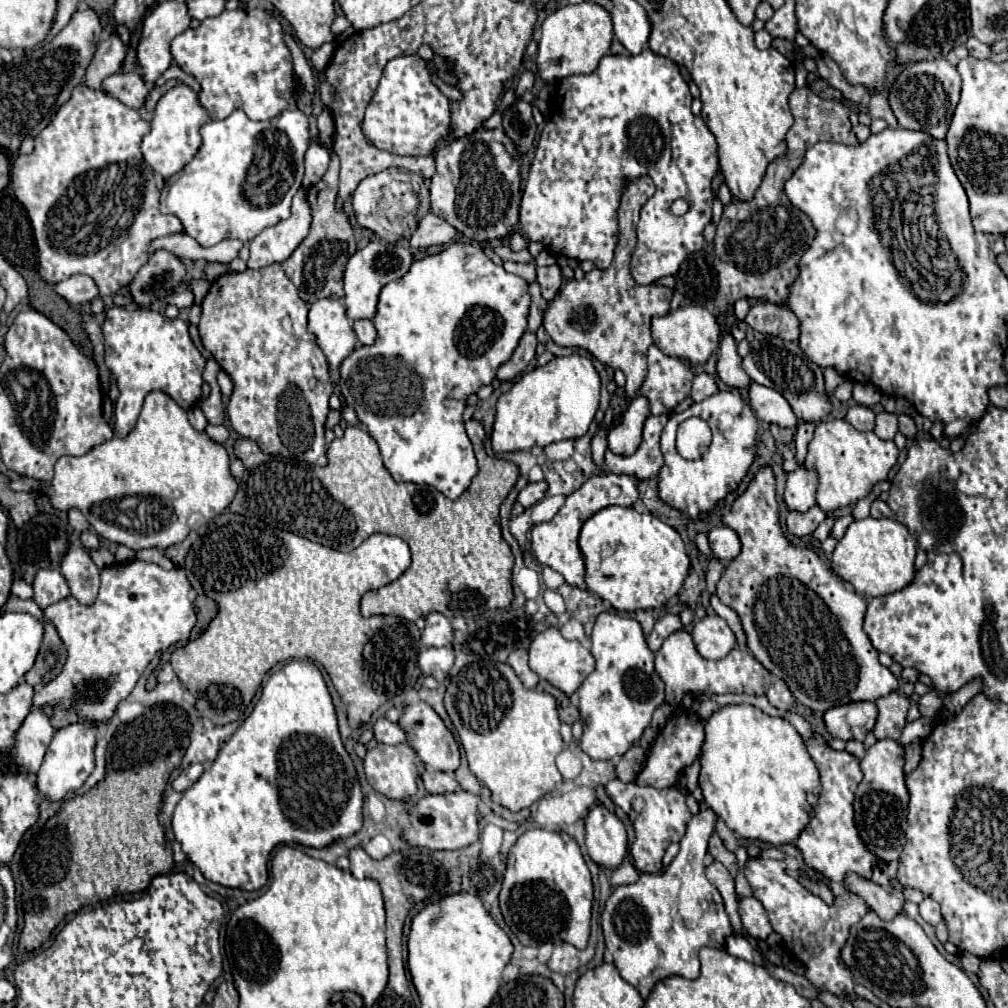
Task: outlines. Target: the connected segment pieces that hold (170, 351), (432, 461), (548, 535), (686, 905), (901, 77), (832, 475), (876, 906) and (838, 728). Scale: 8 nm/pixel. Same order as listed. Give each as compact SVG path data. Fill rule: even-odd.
M114 306L102 324L106 366L110 368L120 396L114 406L114 434L124 438L136 424L144 396L152 390L166 392L184 410L192 408L202 396L204 356L194 346L188 324L180 318L164 318L150 308Z
M454 242L452 246L448 246L446 250L442 250L440 254L430 254L424 256L420 260L412 260L408 274L404 274L400 280L388 282L378 296L378 308L376 315L372 319L376 327L376 342L372 346L362 346L356 348L340 366L340 386L342 386L342 394L348 402L350 408L356 410L358 418L362 420L362 424L368 428L370 436L378 442L380 452L382 452L382 460L386 470L392 474L392 478L396 482L414 482L414 484L428 484L434 486L436 490L440 490L444 496L448 496L450 500L456 500L470 484L470 480L474 478L474 474L478 472L476 466L476 458L474 458L474 450L472 450L472 442L464 430L464 422L462 422L462 412L466 408L466 398L468 394L476 392L480 386L488 386L494 378L496 378L496 370L500 364L504 364L506 360L510 360L514 348L518 346L520 336L526 332L526 318L528 318L528 292L526 292L526 280L506 272L502 266L496 266L490 258L486 258L486 254L482 252L480 246L472 246L472 244L460 244Z
M602 474L602 476L592 476L588 482L584 482L574 494L570 494L564 502L564 506L558 510L558 514L542 524L532 526L530 530L530 548L534 558L540 564L546 564L560 572L566 578L566 584L570 586L580 586L584 582L584 558L578 548L578 534L582 524L594 516L598 510L618 504L618 506L632 506L638 498L638 480L632 476L616 476L616 474Z
M702 810L696 814L686 830L686 836L680 840L680 852L670 862L670 866L662 874L642 872L638 882L614 888L612 896L606 902L602 914L602 930L606 938L606 950L610 952L620 976L632 984L642 998L648 998L654 984L666 976L684 976L698 978L700 976L700 960L698 950L702 946L722 948L726 936L732 934L732 926L728 914L724 910L724 902L714 884L710 884L704 876L704 856L708 848L708 838L714 832L716 814L712 810Z
M946 58L936 60L920 60L908 68L904 68L894 80L888 102L900 124L906 130L920 130L930 134L936 140L944 140L948 132L948 124L952 120L952 112L956 110L960 98L960 74L954 66L948 64Z
M824 420L816 426L804 464L820 476L816 504L824 512L834 512L868 496L876 482L888 478L896 460L898 448L892 440L880 440L874 432L858 432L846 420Z
M846 874L842 882L850 892L862 896L866 904L882 918L882 920L892 920L896 914L904 912L904 896L900 890L894 890L890 884L888 886L878 886L870 878L858 876L858 874Z
M850 702L824 712L824 722L834 738L864 740L874 728L878 708L874 702Z

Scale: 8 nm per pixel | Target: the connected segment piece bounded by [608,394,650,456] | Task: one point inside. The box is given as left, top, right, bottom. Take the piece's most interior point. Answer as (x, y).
(625, 439)

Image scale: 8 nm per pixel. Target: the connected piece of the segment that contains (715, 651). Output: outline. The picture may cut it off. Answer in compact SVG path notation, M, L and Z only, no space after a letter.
M706 616L698 620L690 634L702 658L720 660L736 646L734 632L720 616Z

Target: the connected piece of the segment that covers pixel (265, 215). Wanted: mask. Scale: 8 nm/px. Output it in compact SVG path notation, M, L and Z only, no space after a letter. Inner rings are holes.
M242 110L232 112L224 120L212 120L200 128L202 146L196 156L162 188L160 212L180 218L184 232L200 242L200 246L214 246L226 238L250 242L264 228L278 224L290 216L290 202L302 184L304 154L310 144L308 118L304 112L284 110L270 120L254 122Z

